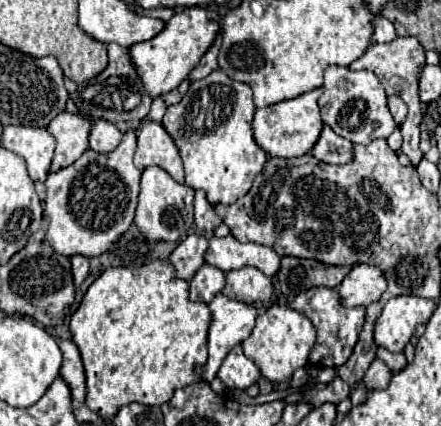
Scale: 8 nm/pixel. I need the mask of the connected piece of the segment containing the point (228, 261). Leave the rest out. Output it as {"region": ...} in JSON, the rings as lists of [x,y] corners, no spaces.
{"region":[[[227,235],[223,239],[211,237],[209,249],[205,253],[205,263],[215,265],[223,271],[253,265],[261,269],[267,277],[273,277],[273,273],[281,269],[281,257],[273,253],[273,249],[257,243],[239,243],[233,235]]]}

